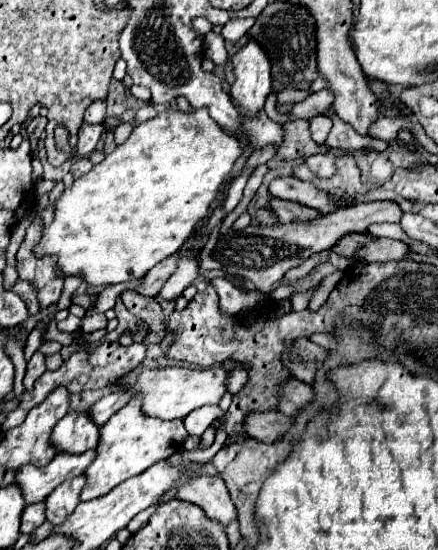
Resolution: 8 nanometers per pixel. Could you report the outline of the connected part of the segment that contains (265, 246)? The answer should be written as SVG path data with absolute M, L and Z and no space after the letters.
M368 201L336 209L312 223L294 221L274 227L256 227L250 223L244 231L230 231L224 235L224 239L216 245L214 259L222 263L226 273L246 277L260 293L270 293L272 285L280 281L288 269L304 263L314 253L332 249L346 233L364 233L374 223L400 223L400 219L402 209L396 201Z

